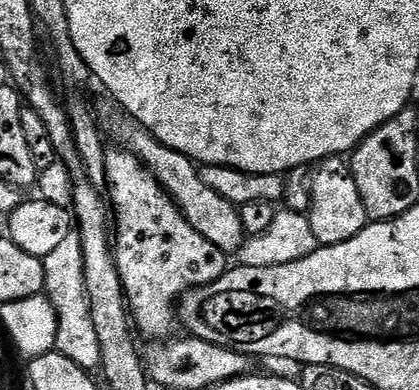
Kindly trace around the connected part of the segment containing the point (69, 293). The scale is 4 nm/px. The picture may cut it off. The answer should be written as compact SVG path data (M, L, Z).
M71 235L59 243L52 255L42 258L44 267L44 296L52 303L58 316L56 343L54 349L63 353L72 363L81 369L94 371L101 366L100 339L96 336L96 327L92 324L88 287L84 283L84 255L82 244L77 235Z

